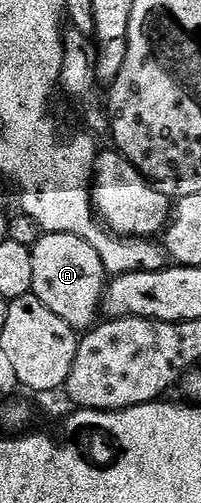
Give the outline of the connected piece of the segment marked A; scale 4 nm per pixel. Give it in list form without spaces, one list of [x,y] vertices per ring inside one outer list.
[[[42,232],[32,245],[32,294],[68,322],[76,330],[89,330],[94,327],[102,307],[102,291],[106,289],[108,273],[100,254],[84,238],[75,232]]]

